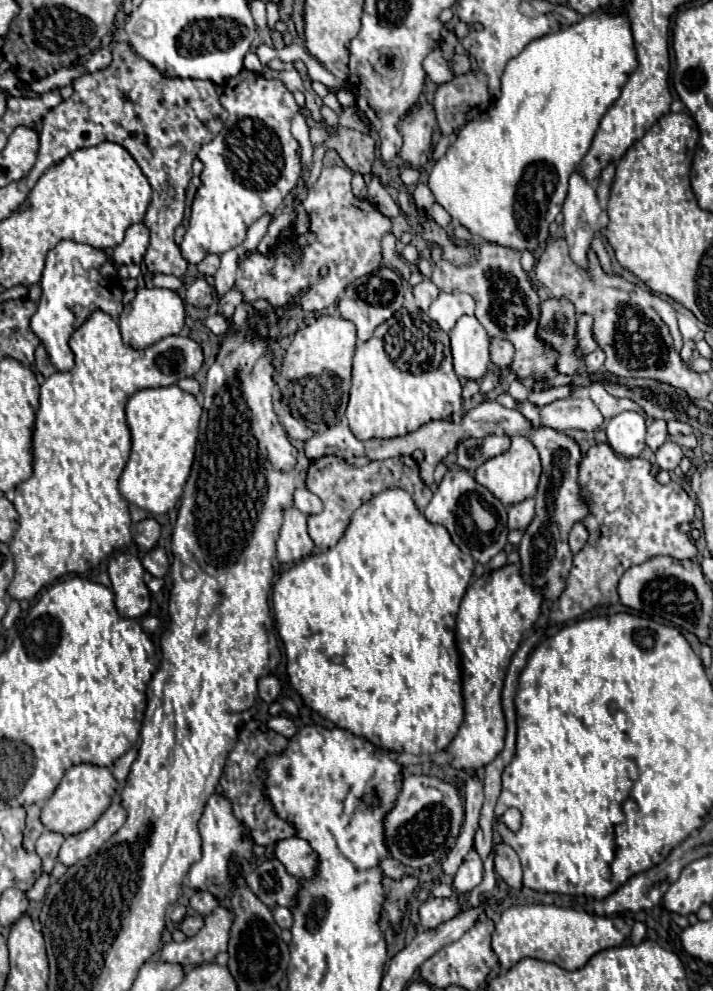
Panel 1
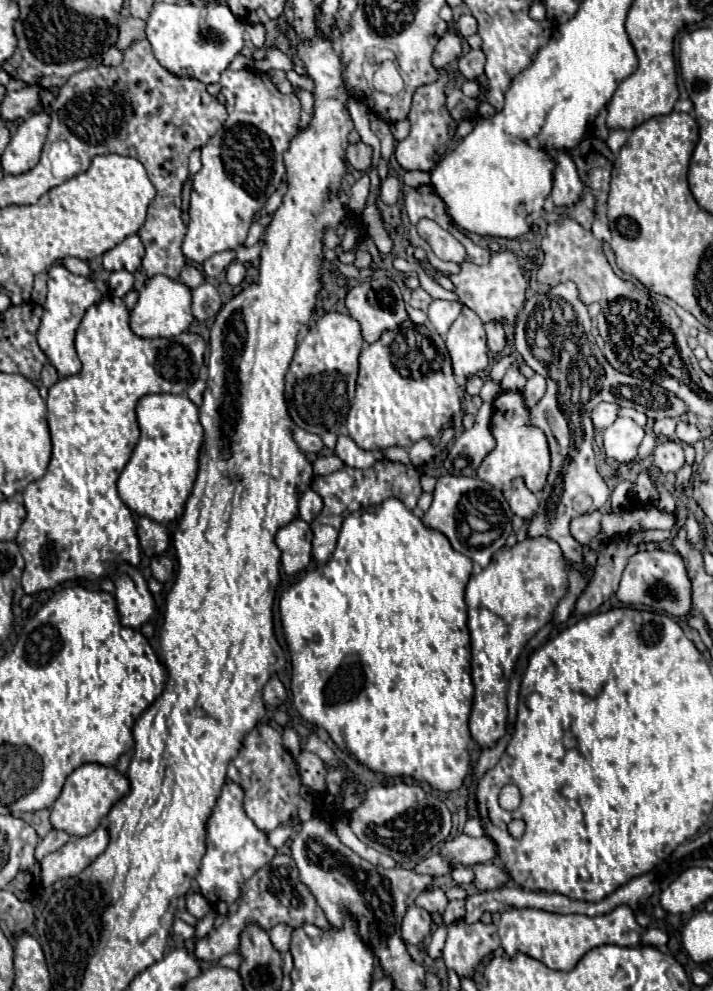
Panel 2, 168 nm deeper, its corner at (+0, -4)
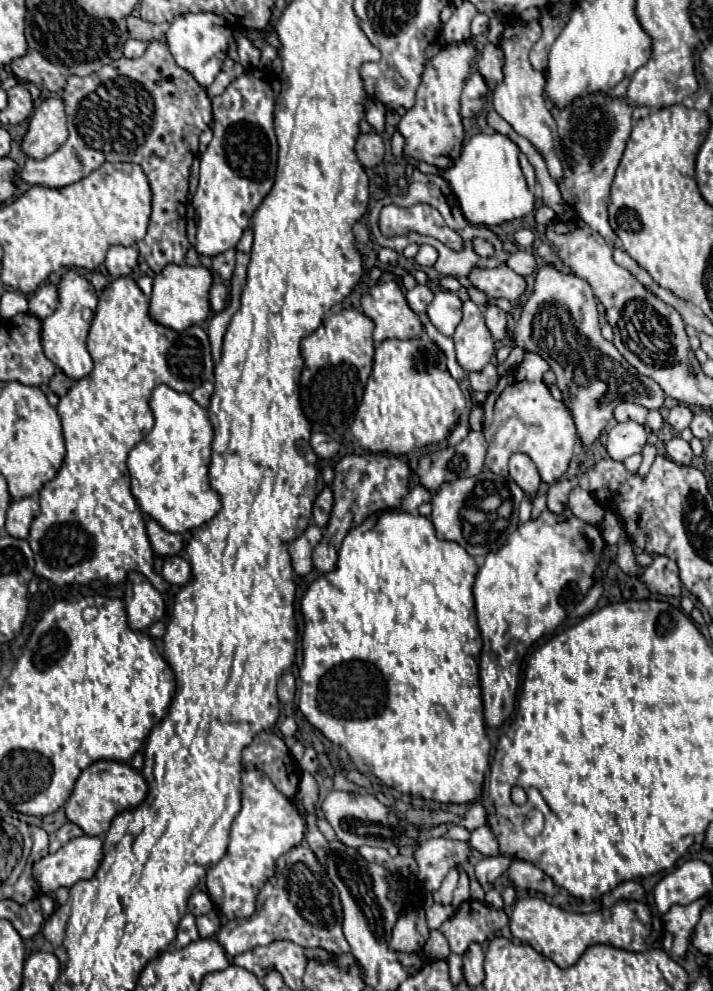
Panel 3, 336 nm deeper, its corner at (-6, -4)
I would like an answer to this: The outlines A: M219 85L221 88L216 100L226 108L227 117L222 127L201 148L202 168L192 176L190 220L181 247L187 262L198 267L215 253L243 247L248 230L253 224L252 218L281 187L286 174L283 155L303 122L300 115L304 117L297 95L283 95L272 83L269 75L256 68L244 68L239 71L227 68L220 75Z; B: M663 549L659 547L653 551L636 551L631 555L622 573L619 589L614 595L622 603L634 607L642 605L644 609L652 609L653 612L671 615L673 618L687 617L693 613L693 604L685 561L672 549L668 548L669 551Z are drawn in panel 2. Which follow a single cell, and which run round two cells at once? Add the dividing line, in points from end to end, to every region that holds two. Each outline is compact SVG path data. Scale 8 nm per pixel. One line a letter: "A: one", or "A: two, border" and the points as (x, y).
A: one
B: one

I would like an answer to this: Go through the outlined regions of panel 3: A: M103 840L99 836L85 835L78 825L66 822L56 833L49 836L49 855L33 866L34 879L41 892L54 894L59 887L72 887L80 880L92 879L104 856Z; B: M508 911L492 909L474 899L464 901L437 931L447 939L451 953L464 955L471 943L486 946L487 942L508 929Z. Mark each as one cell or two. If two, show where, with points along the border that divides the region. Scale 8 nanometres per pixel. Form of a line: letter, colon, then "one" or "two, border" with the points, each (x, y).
A: two, border (84, 834), (71, 838), (58, 850), (49, 854)
B: one

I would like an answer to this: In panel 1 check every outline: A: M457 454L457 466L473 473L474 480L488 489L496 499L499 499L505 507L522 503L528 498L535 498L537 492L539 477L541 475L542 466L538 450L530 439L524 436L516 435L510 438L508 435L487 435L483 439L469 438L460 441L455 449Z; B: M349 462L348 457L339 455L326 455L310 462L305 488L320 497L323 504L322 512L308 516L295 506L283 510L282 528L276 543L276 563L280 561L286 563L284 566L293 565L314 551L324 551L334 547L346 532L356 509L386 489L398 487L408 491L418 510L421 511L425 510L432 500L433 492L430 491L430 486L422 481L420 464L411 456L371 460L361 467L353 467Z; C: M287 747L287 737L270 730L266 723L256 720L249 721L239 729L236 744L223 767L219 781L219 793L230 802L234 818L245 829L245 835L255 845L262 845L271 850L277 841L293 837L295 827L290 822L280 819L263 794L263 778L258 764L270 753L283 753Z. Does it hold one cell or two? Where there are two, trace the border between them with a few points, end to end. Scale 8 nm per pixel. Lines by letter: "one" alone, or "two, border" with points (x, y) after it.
A: two, border (511, 438), (507, 450), (488, 458), (473, 473)
B: two, border (309, 516), (306, 519), (306, 529), (316, 550)
C: one

